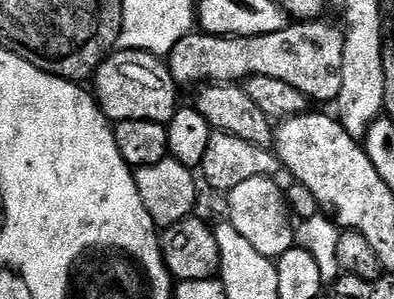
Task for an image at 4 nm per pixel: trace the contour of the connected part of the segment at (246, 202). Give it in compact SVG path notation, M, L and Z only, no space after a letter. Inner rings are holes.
M252 177L250 180L241 181L226 196L228 198L227 219L256 252L271 260L277 260L296 242L294 240L296 232L283 189L274 181L276 180L273 177Z

